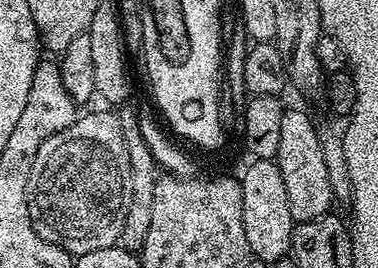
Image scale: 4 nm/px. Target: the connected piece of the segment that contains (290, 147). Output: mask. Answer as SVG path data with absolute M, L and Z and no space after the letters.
M284 109L281 116L281 148L277 155L281 180L285 180L285 196L289 199L292 223L317 220L331 206L331 170L323 155L323 142L315 131L315 122L303 110Z

